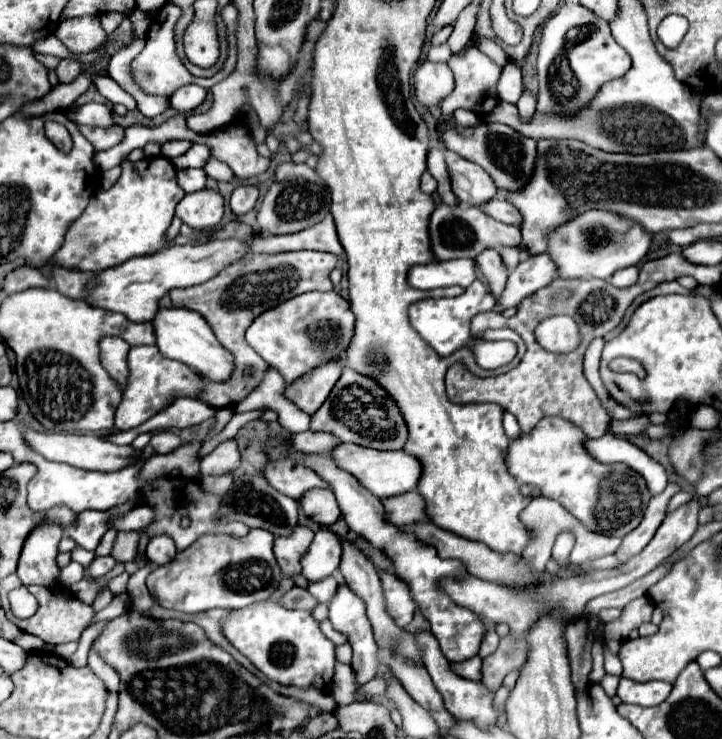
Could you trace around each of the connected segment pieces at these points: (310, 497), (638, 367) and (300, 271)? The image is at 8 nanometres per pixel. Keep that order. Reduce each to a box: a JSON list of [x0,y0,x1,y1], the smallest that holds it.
[[300,490,342,526],[610,358,647,379],[170,250,340,408]]

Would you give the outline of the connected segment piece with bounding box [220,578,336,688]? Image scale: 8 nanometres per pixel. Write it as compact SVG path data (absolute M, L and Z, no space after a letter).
M282 578L272 598L232 610L226 618L220 620L222 634L270 680L280 684L294 684L300 688L312 684L316 684L316 688L328 688L336 664L334 644L320 632L320 624L312 618L310 612L286 610L280 606L280 588L294 588L294 582L290 578Z

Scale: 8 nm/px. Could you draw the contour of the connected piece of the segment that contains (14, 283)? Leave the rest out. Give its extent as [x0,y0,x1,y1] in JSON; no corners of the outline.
[4,266,52,294]

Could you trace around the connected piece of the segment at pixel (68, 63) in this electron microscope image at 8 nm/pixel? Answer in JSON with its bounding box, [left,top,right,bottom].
[56,60,82,82]

